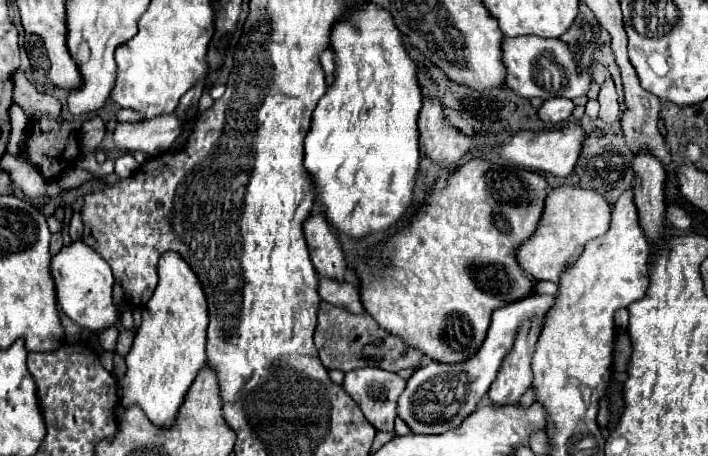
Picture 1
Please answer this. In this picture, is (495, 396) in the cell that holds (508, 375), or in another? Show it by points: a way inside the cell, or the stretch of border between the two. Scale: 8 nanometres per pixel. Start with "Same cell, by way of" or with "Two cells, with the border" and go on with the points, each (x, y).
Same cell, by way of (500, 381)

